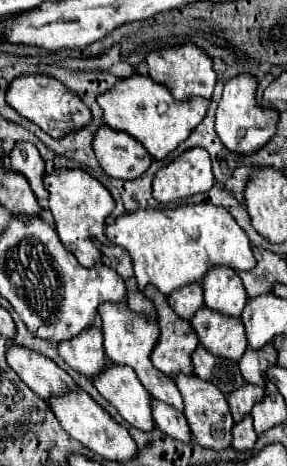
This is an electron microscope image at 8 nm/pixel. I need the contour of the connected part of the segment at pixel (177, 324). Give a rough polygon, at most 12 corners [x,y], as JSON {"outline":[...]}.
{"outline":[[147,289],[159,313],[153,365],[169,377],[195,375],[191,353],[199,345],[187,321],[163,293]]}

